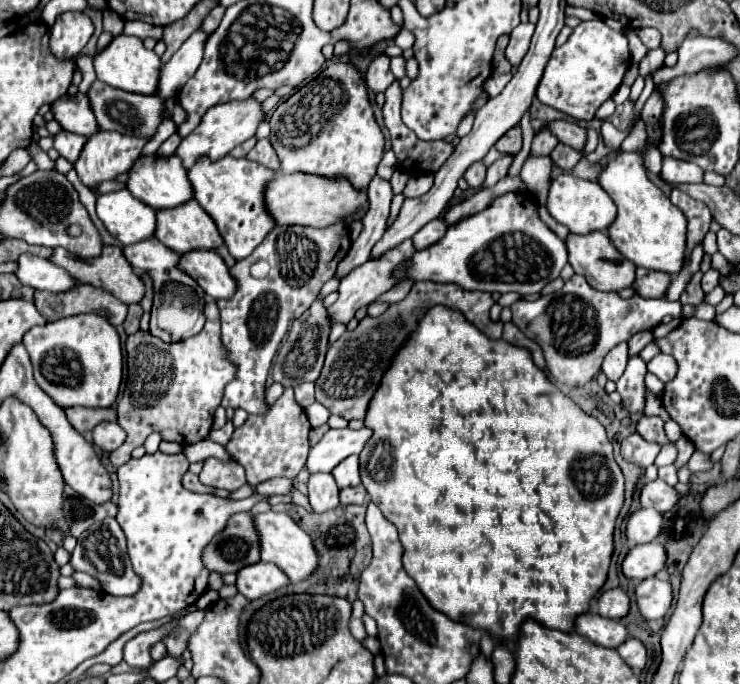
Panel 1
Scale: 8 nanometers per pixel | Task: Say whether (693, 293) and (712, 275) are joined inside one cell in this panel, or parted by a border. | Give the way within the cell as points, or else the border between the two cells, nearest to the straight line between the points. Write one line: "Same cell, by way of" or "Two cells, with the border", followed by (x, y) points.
Two cells, with the border (703, 273), (703, 277), (701, 278), (701, 288), (703, 289), (703, 292), (706, 295)

